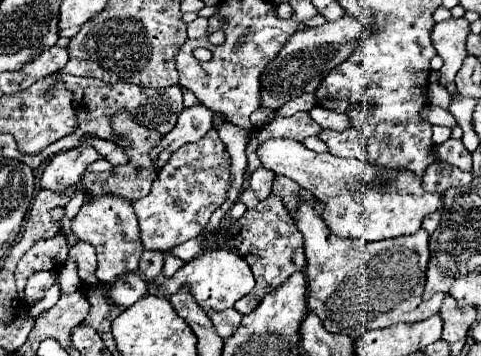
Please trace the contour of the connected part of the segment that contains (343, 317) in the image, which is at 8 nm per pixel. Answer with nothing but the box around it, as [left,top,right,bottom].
[295,205,445,335]

